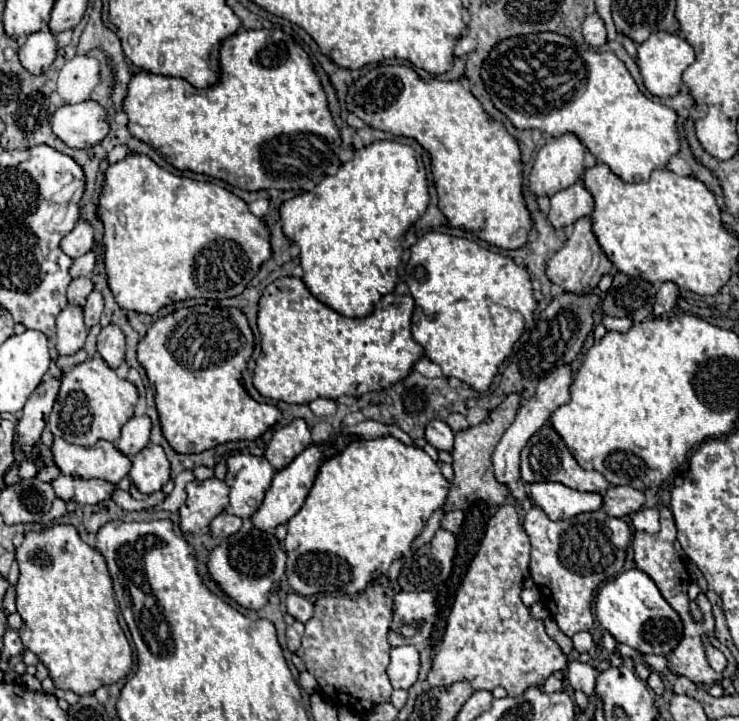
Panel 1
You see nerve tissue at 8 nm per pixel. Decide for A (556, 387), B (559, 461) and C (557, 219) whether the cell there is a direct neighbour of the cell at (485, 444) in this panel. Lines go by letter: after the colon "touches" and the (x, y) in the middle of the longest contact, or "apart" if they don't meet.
A: touches (492, 454)
B: apart
C: apart

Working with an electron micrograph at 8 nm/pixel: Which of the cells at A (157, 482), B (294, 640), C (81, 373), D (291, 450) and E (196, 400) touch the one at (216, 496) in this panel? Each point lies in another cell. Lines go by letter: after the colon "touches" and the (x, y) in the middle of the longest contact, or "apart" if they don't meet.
A: apart
B: apart
C: apart
D: apart
E: apart

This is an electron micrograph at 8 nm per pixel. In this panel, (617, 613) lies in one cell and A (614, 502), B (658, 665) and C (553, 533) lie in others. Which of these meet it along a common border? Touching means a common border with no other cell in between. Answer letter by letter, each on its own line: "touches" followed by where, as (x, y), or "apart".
A: apart
B: touches (653, 654)
C: touches (613, 577)

